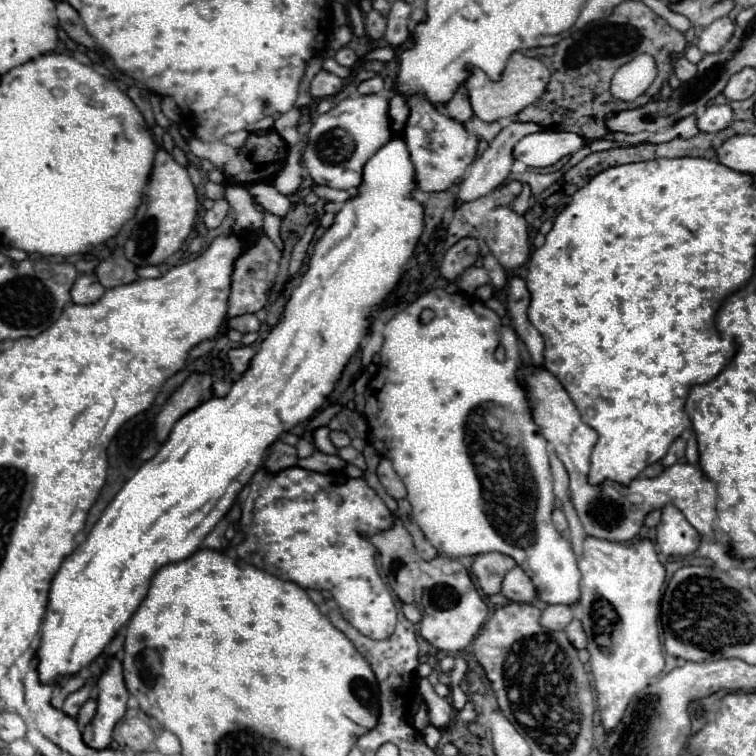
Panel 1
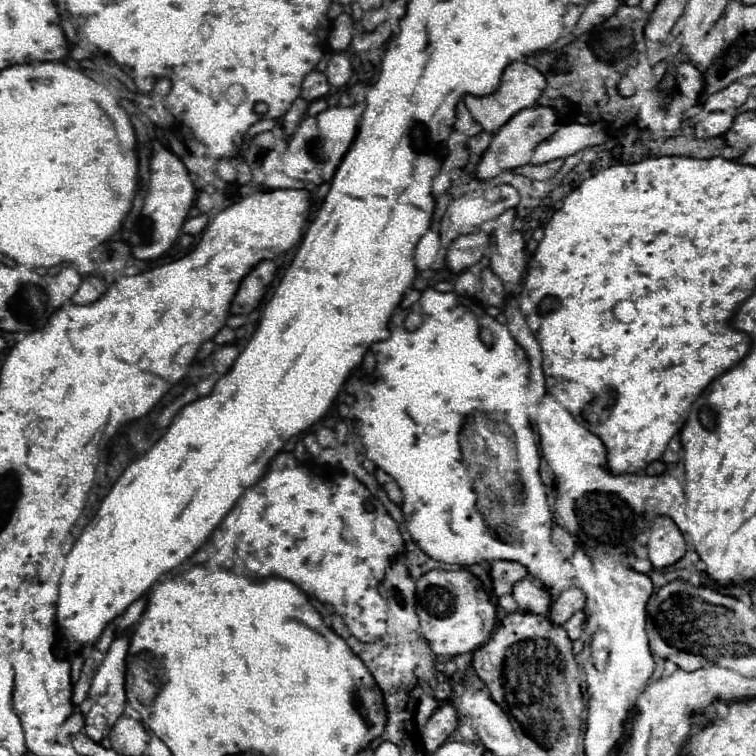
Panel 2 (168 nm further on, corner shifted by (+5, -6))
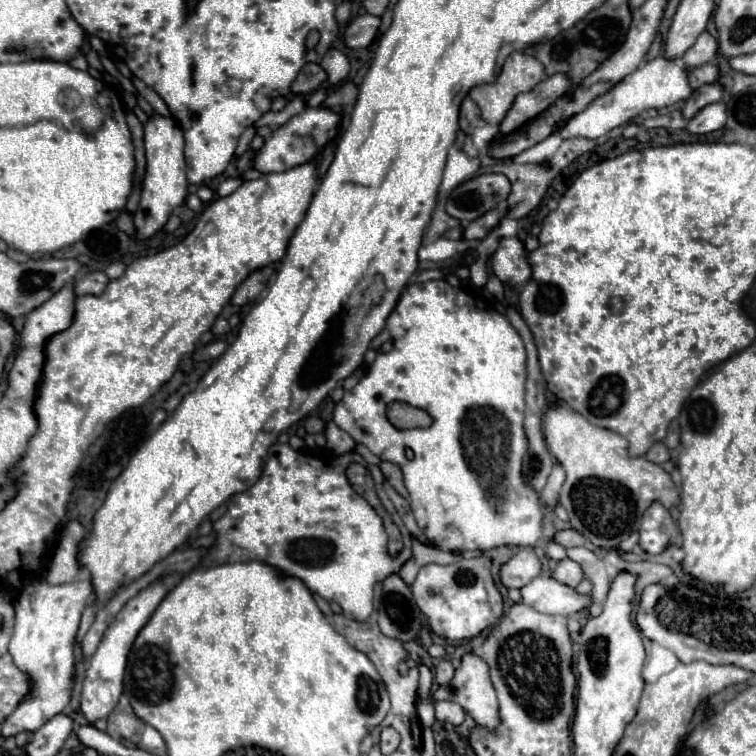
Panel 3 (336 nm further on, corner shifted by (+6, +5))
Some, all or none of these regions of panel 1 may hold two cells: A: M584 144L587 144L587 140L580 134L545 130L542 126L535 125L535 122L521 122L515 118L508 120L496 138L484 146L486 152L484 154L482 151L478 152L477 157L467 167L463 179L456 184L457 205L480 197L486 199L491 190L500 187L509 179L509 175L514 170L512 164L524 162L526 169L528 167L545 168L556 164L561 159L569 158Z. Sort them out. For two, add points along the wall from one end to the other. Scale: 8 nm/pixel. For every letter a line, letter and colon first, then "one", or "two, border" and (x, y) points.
A: two, border (543, 130), (527, 133), (515, 144), (512, 155), (517, 162)

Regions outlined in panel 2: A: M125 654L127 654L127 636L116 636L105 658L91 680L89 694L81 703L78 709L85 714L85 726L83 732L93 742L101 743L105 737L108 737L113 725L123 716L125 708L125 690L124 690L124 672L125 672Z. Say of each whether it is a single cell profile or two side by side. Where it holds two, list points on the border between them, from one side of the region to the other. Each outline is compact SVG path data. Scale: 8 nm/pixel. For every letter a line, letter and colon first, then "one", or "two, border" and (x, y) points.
A: one

